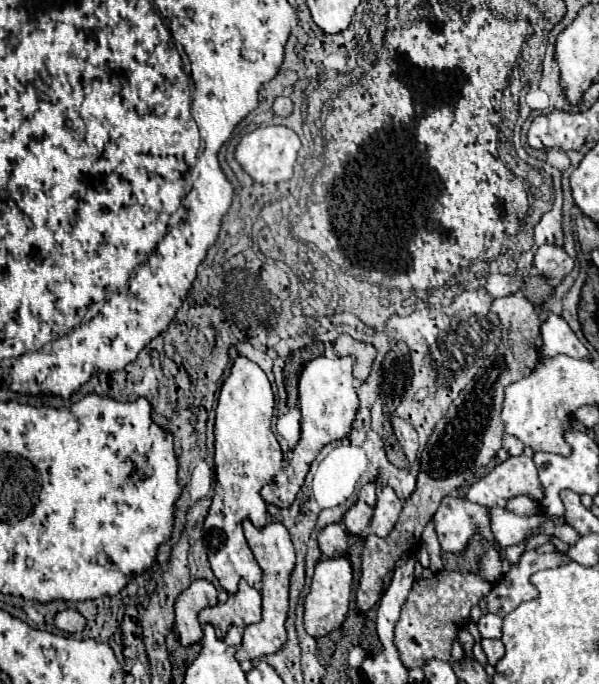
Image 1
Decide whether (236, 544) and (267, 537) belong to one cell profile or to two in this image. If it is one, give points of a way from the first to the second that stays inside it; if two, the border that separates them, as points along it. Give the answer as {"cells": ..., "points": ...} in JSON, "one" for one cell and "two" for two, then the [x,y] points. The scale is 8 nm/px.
{"cells":"two","points":[[259,586],[262,581],[263,572],[251,551],[250,545],[247,543],[242,522],[248,519],[255,528],[262,529],[269,524],[271,519]]}

